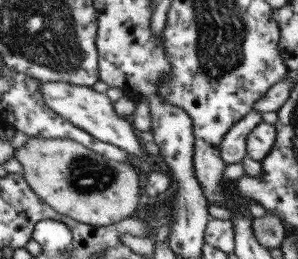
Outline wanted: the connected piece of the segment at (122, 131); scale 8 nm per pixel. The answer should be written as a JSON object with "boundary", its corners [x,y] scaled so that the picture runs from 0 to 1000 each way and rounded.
{"boundary":[[[138,313],[138,355],[151,378],[151,402],[201,452],[232,467],[242,483],[282,498],[315,537],[379,560],[419,583],[440,618],[446,606],[473,614],[487,591],[470,552],[470,521],[426,459],[403,452],[386,421],[383,398],[352,359],[326,355],[285,328],[245,328],[218,317]]]}

